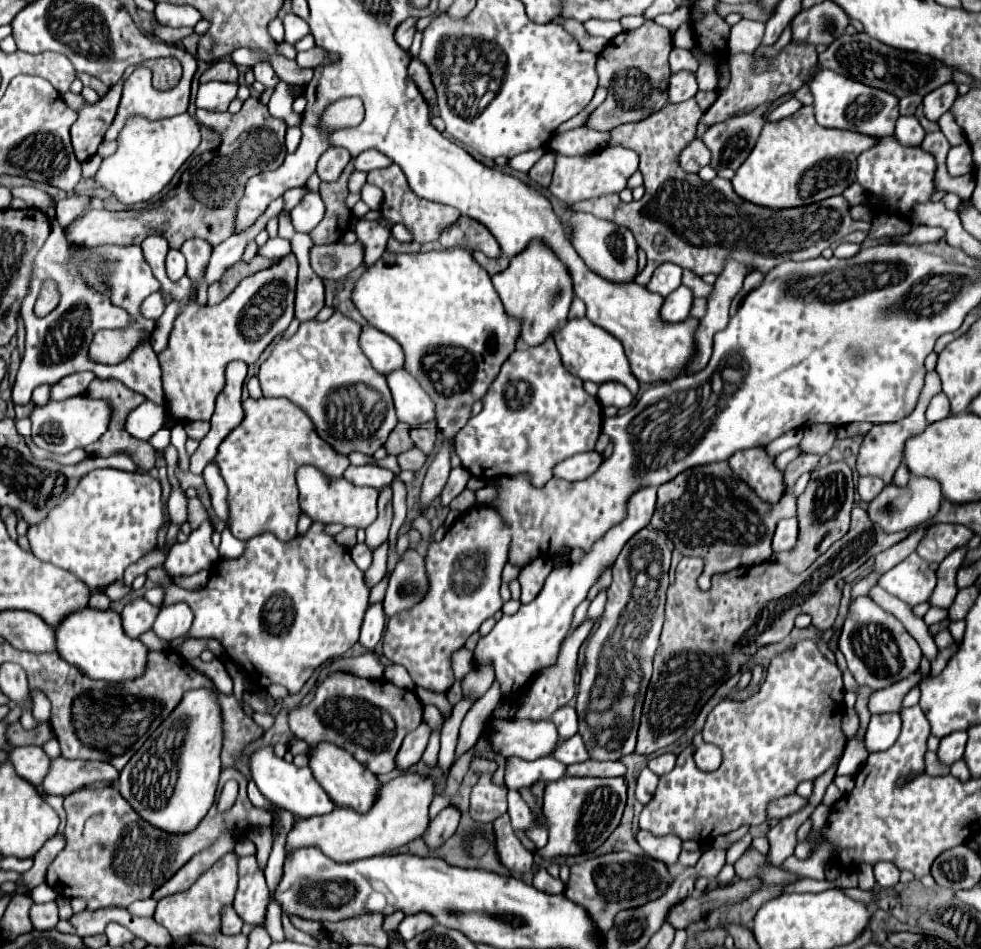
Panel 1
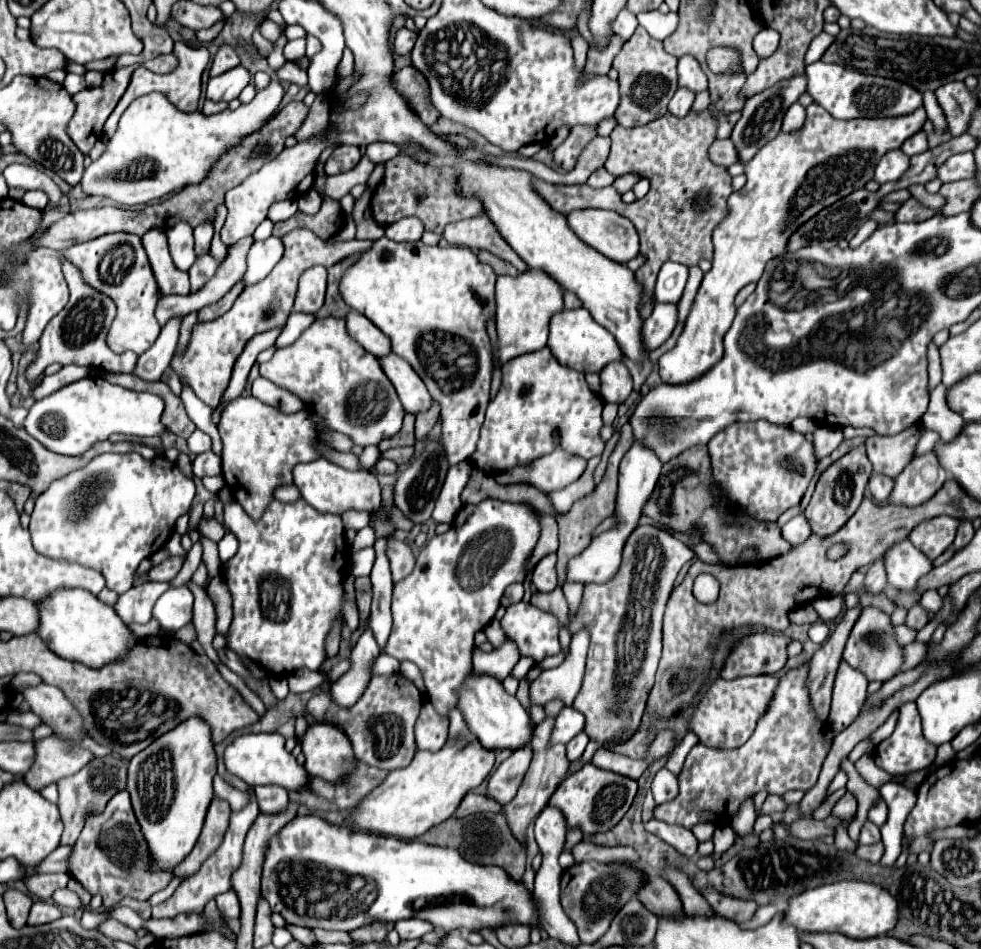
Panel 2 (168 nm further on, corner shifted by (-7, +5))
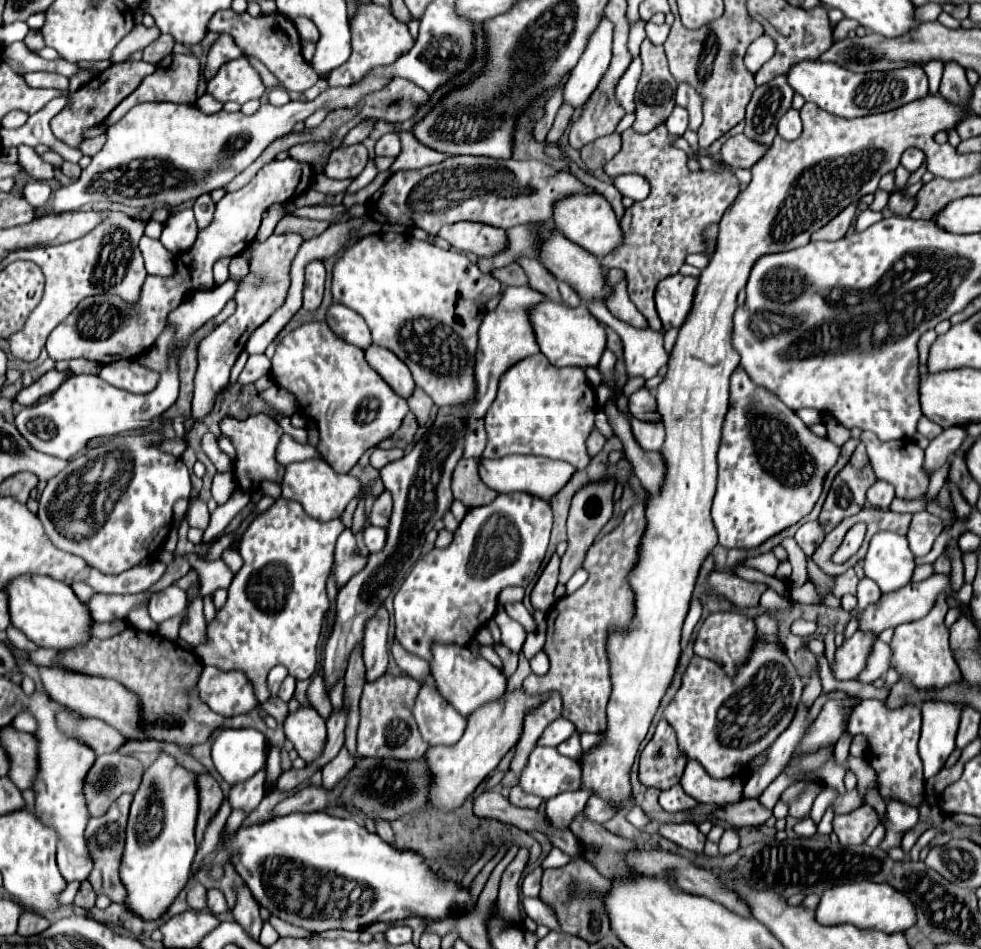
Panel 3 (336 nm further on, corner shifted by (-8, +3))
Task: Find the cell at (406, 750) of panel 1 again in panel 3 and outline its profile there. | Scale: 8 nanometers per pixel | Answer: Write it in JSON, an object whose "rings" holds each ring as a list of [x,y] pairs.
{"rings":[[[422,686],[412,716],[420,728],[422,738],[430,746],[438,744],[456,744],[466,728],[468,718],[462,716],[456,708],[450,708],[446,700],[442,700],[442,694],[432,686]]]}

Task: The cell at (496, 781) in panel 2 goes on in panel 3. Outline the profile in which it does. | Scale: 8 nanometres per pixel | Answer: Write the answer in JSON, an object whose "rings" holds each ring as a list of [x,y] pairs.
{"rings":[[[536,746],[530,754],[528,766],[522,772],[518,786],[544,800],[568,790],[580,790],[582,768],[576,760],[558,754],[556,748]]]}

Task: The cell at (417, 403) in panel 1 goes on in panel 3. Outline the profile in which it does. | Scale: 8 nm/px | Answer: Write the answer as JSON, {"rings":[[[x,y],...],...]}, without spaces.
{"rings":[[[372,344],[372,348],[364,350],[364,356],[366,356],[366,362],[370,364],[370,368],[374,368],[398,396],[408,398],[412,394],[412,390],[414,390],[412,374],[408,370],[408,366],[402,364],[402,360],[394,352]]]}

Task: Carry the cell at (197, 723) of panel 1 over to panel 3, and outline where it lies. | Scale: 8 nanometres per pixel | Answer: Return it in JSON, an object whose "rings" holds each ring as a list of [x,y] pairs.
{"rings":[[[162,752],[156,762],[146,768],[142,784],[134,794],[120,866],[120,880],[126,888],[124,906],[138,918],[146,922],[162,918],[184,890],[196,854],[196,814],[198,792],[194,774],[178,766],[168,752]]]}

